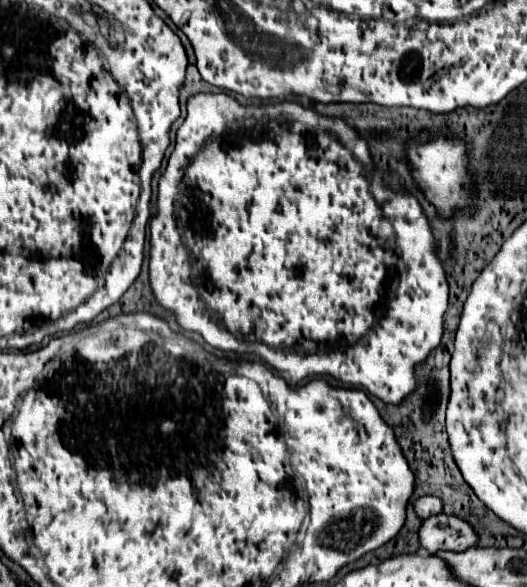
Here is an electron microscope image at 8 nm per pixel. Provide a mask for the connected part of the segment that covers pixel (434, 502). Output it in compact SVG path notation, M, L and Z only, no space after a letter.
M423 496L415 502L415 512L419 518L429 518L429 516L435 516L435 514L441 514L443 512L443 500L437 498L437 496Z

